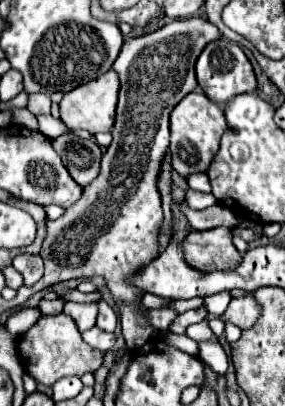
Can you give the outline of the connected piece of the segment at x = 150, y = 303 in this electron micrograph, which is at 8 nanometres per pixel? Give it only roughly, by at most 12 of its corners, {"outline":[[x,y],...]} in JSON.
{"outline":[[150,293],[142,298],[148,309],[165,307],[173,299],[162,298]]}

